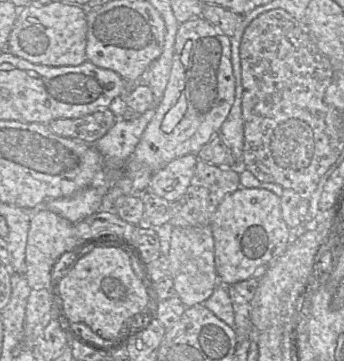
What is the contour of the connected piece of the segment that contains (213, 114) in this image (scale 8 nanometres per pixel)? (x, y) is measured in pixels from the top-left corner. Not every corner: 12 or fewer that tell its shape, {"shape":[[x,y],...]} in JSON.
{"shape":[[181,23],[163,98],[104,195],[146,192],[219,133],[234,99],[230,38]]}

